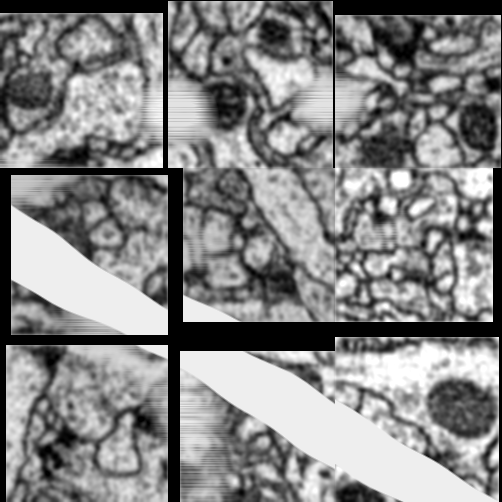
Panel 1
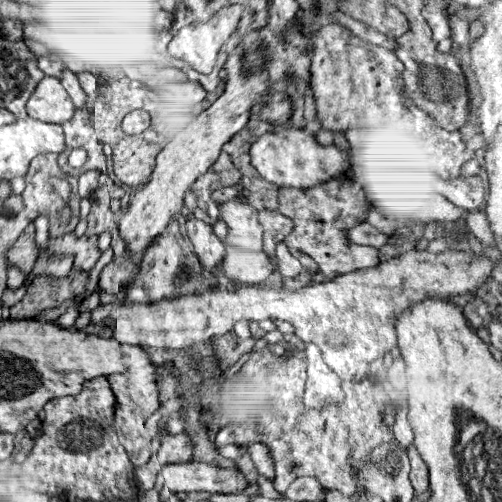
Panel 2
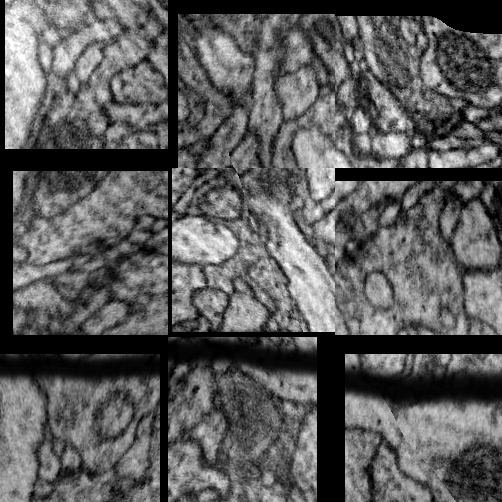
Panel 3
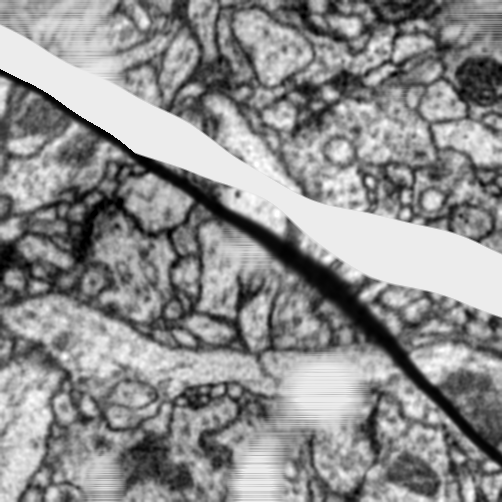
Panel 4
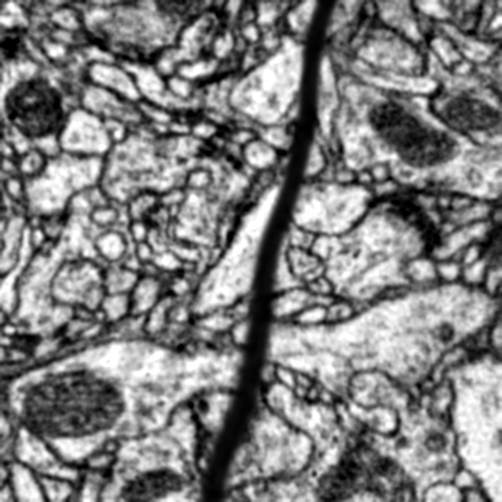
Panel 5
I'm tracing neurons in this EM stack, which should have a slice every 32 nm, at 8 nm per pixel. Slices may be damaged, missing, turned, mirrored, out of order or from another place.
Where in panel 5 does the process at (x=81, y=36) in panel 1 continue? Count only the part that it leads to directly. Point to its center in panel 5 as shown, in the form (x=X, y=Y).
(x=386, y=49)

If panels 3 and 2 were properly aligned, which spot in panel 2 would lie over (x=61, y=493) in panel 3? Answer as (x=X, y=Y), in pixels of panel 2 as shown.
(x=383, y=399)

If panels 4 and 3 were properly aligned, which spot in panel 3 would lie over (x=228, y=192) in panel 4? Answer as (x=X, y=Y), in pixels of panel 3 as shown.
(x=297, y=274)

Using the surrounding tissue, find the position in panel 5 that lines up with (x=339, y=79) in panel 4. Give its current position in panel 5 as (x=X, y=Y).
(x=197, y=117)

